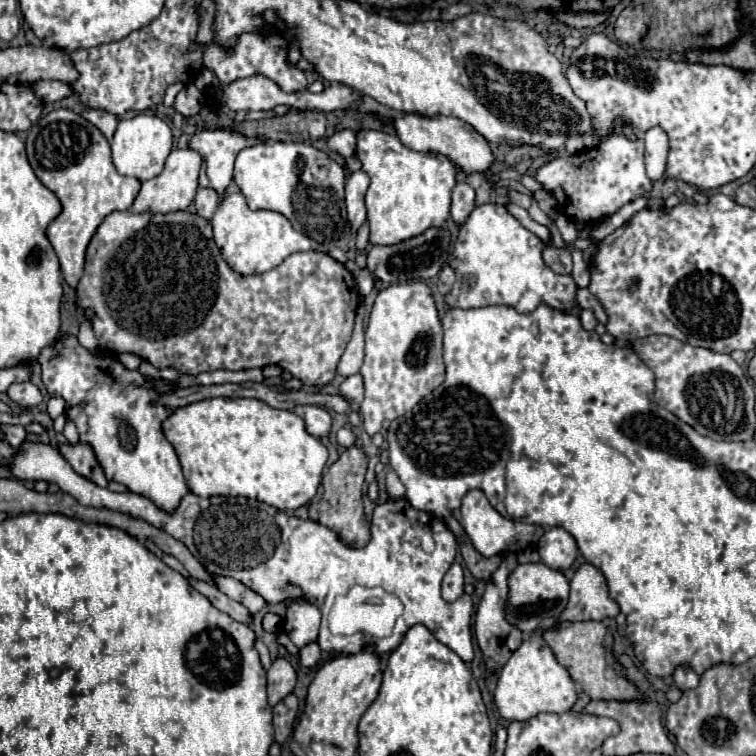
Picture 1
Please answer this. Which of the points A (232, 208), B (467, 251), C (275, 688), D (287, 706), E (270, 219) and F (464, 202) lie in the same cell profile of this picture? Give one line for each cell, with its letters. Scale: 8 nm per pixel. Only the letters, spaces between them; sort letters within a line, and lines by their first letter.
A E
B
C
D
F

